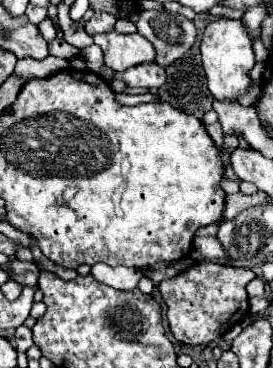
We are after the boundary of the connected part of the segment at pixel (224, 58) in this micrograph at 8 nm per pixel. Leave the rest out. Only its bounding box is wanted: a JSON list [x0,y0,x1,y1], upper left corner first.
[201,19,255,101]

